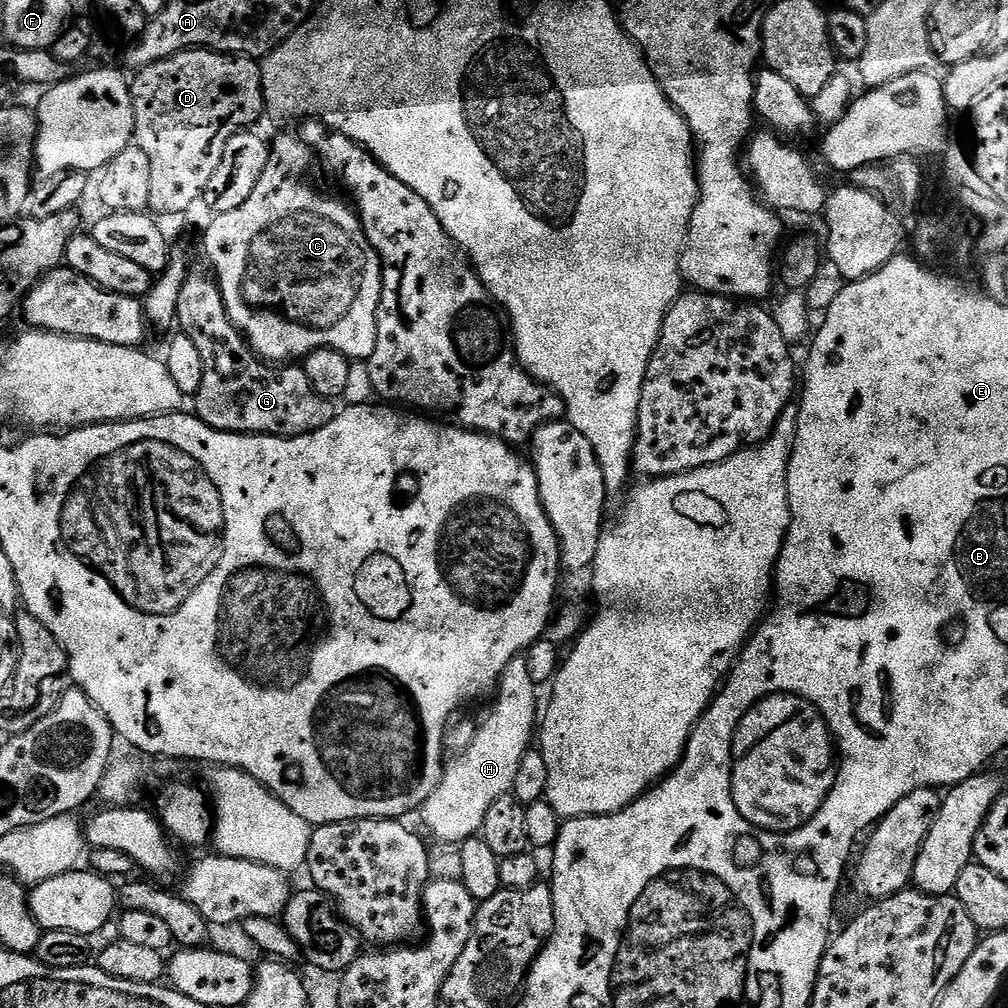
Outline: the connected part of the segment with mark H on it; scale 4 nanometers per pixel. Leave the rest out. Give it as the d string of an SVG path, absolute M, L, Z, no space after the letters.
M526 655L516 656L500 675L496 701L492 713L477 727L474 742L464 752L455 753L445 763L444 773L430 798L422 806L424 824L444 844L459 846L471 836L477 835L486 818L486 810L496 799L511 793L514 777L522 754L533 747L538 732L538 708L536 712L538 686L526 671Z

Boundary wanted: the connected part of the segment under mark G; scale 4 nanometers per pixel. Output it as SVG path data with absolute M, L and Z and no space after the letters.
M189 271L188 277L184 279L182 294L178 294L176 307L176 324L179 331L186 338L190 338L190 342L194 342L194 347L202 358L202 384L198 386L194 397L195 415L199 416L203 424L219 432L238 432L250 436L304 436L329 424L336 417L337 405L312 390L310 378L306 378L303 367L292 362L277 366L260 359L252 351L244 335L230 322L220 287L215 279L205 272Z

